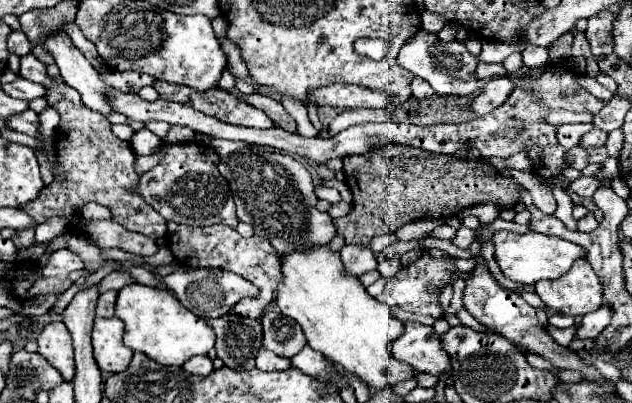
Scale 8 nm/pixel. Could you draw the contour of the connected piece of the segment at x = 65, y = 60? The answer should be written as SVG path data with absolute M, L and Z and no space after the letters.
M51 32L45 38L43 46L47 52L53 54L53 60L59 66L65 84L81 94L81 102L87 108L101 112L107 118L113 110L105 100L105 92L109 90L109 86L101 80L91 62L73 46L71 38L65 32Z

